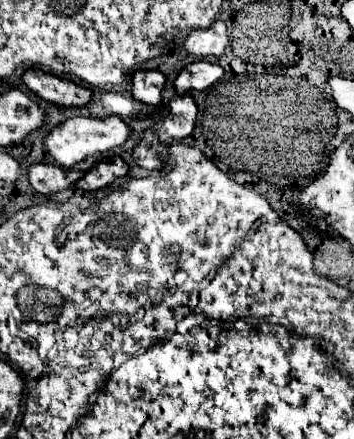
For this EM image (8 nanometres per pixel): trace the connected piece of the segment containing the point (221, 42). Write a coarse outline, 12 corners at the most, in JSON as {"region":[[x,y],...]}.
{"region":[[215,21],[191,31],[183,49],[195,57],[219,57],[229,45],[227,27]]}

